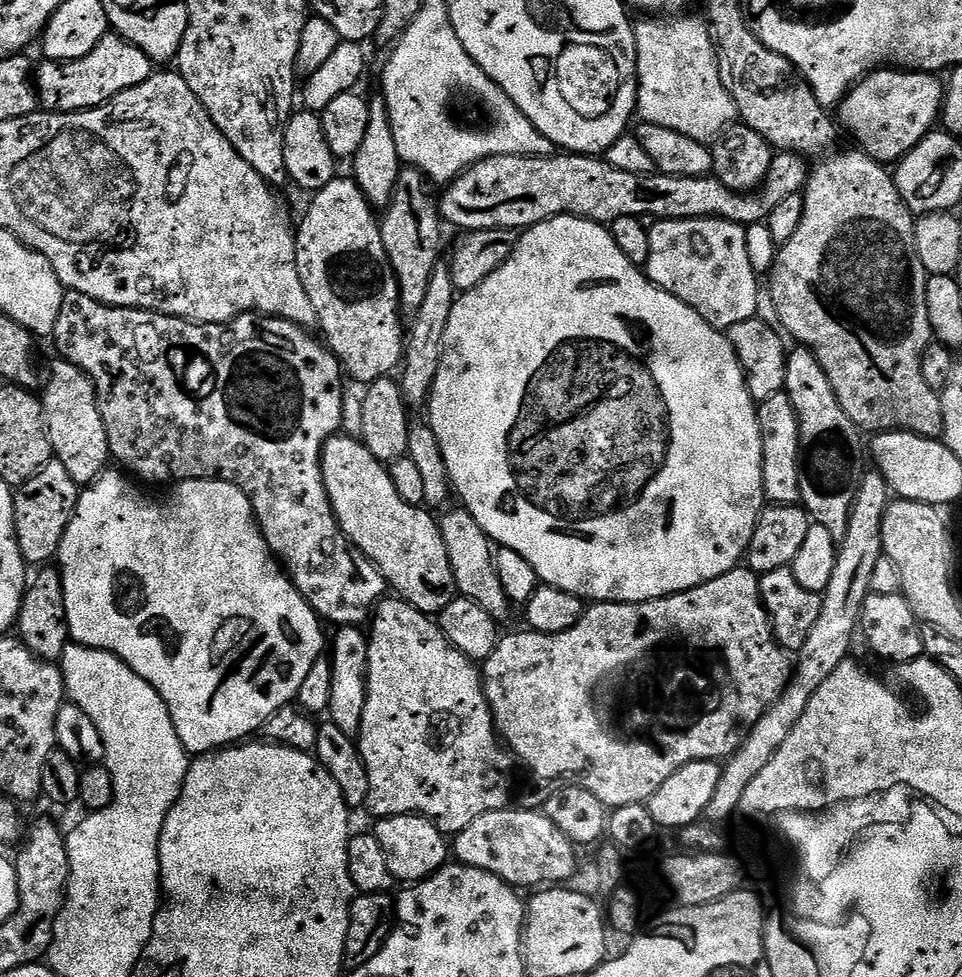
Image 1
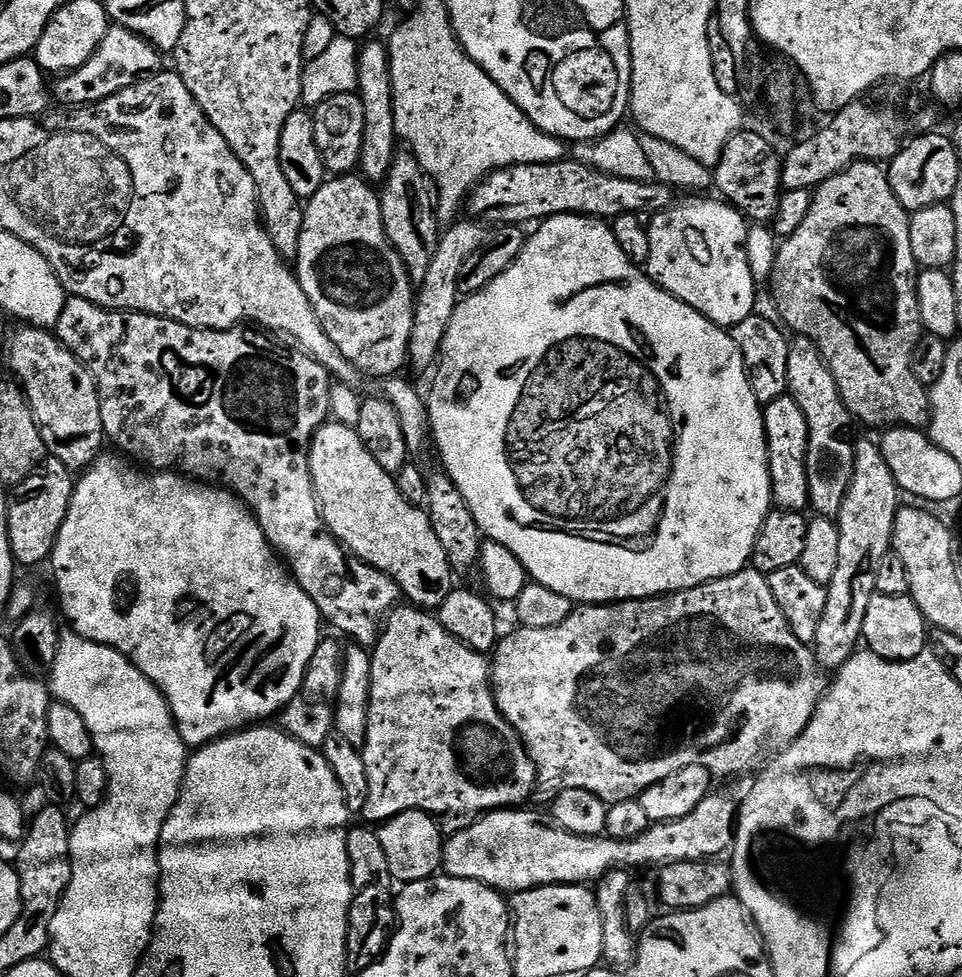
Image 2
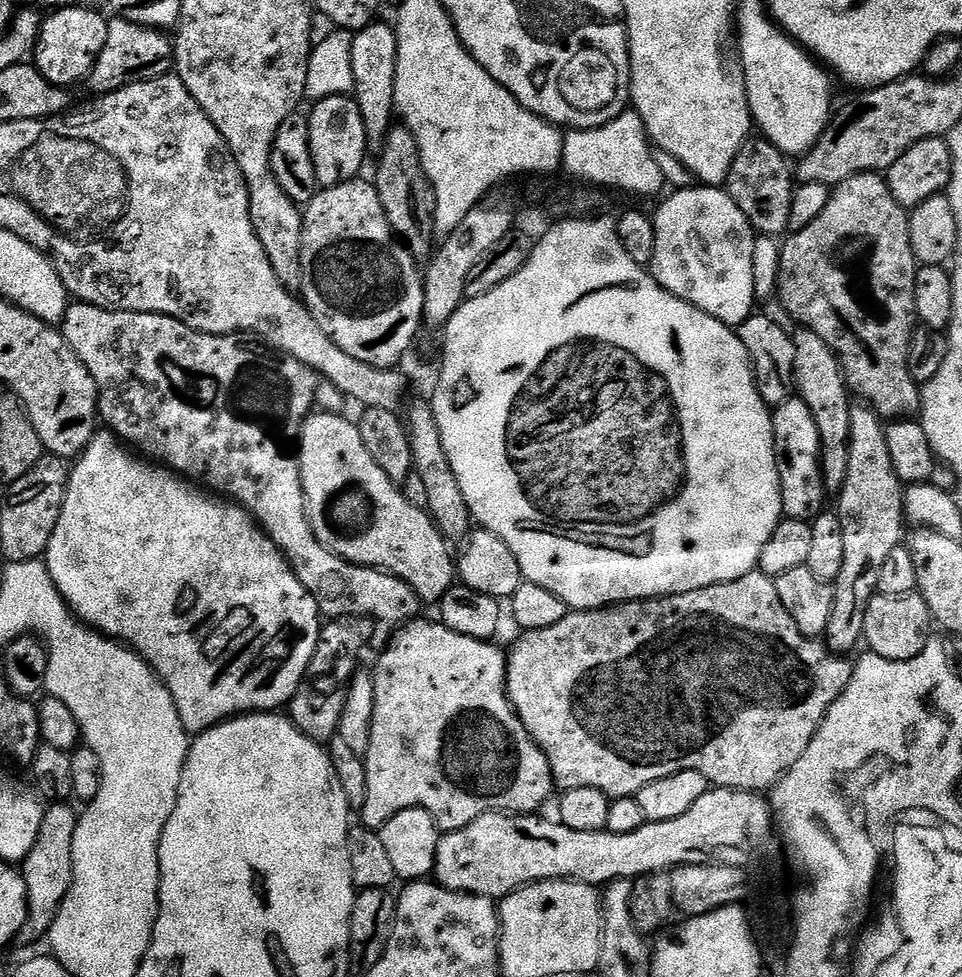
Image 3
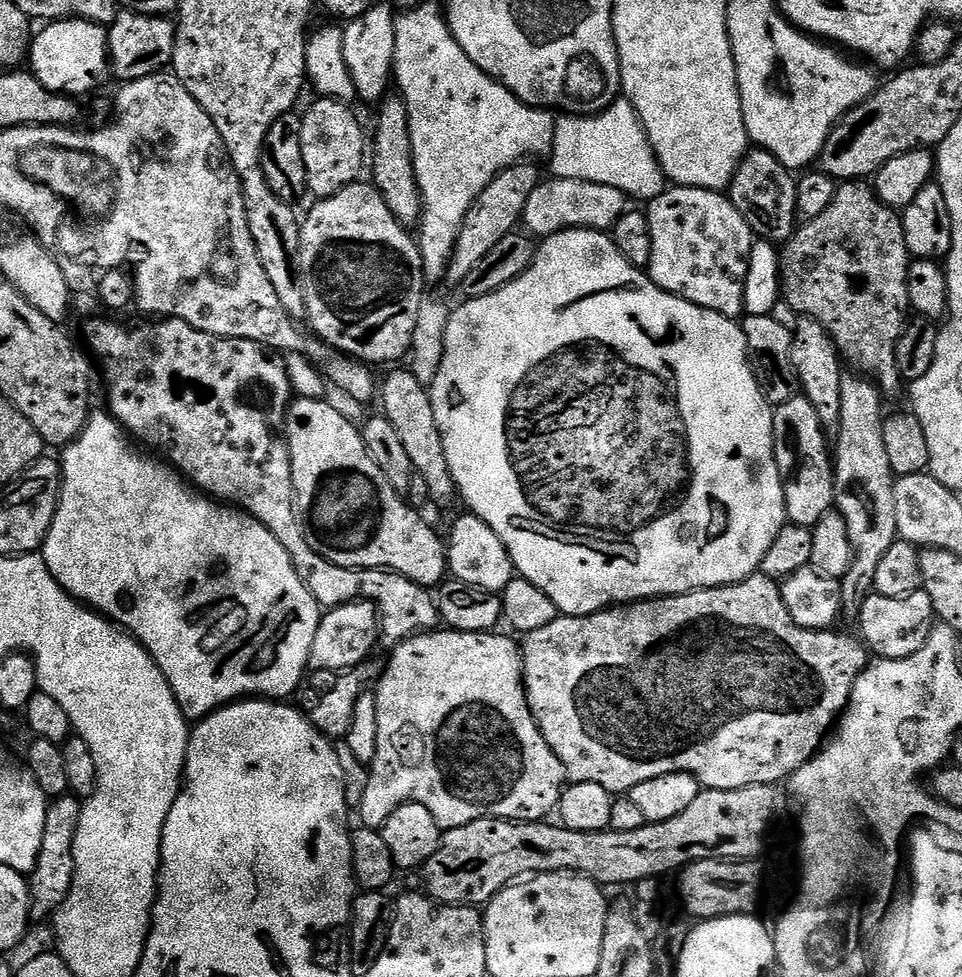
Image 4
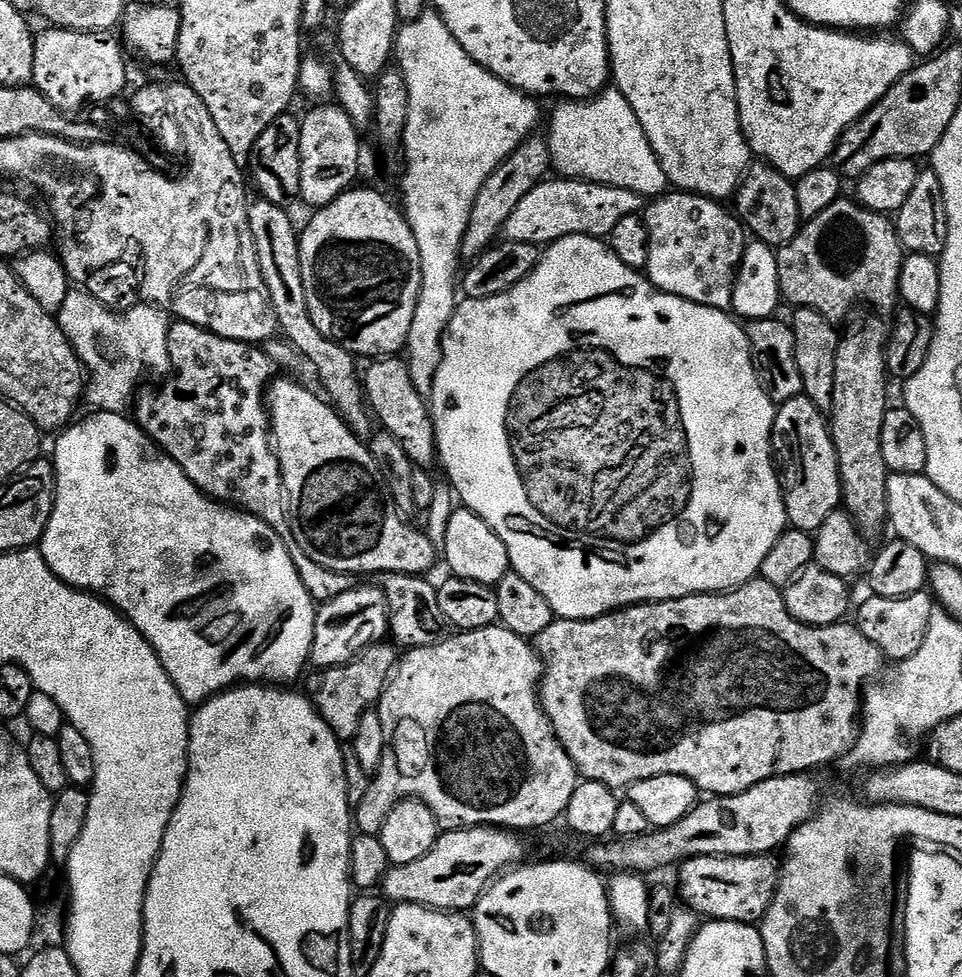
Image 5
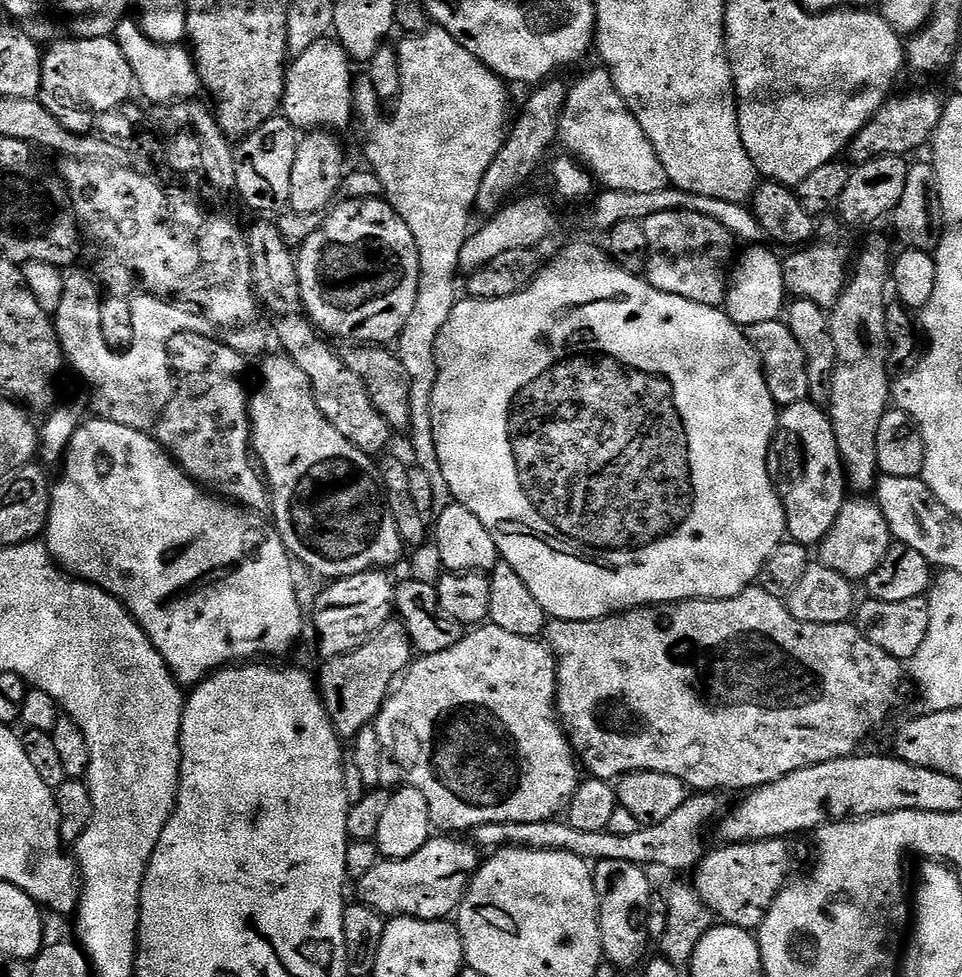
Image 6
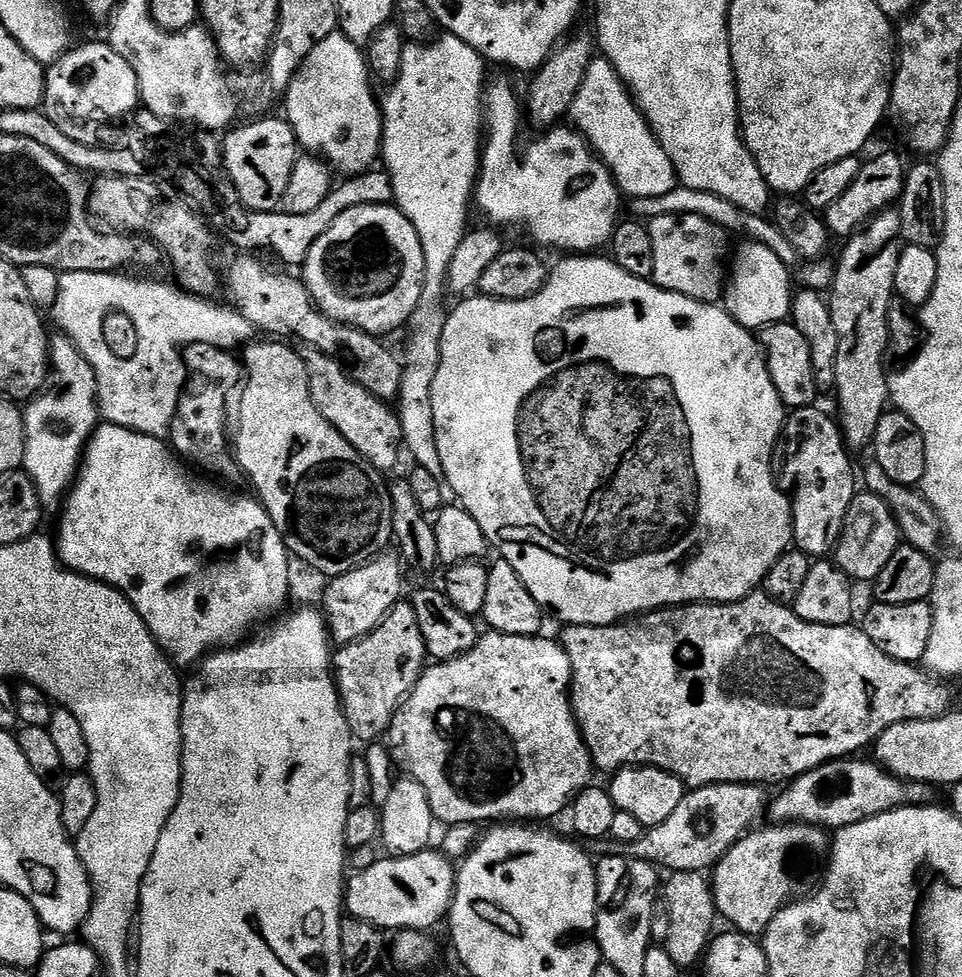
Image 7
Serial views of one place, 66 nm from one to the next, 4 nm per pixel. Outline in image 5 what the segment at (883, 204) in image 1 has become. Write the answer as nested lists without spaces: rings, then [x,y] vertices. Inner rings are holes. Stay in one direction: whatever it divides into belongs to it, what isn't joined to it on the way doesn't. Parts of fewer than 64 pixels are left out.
[[[842,198],[834,202],[830,210],[822,210],[818,218],[807,221],[800,233],[776,252],[780,295],[787,303],[789,300],[792,306],[818,310],[822,318],[833,322],[847,321],[853,315],[851,312],[855,304],[873,304],[877,313],[891,313],[900,300],[900,275],[905,255],[896,225],[885,213],[870,210],[855,199]]]

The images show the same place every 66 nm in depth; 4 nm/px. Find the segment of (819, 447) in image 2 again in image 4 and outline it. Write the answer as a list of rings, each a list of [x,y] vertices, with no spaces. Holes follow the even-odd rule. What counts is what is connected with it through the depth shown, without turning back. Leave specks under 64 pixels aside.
[[[800,316],[797,321],[792,328],[790,358],[800,383],[799,391],[808,399],[810,406],[814,406],[825,433],[834,434],[839,430],[842,418],[842,378],[846,374],[842,357],[836,343],[818,321],[811,320],[809,316]]]

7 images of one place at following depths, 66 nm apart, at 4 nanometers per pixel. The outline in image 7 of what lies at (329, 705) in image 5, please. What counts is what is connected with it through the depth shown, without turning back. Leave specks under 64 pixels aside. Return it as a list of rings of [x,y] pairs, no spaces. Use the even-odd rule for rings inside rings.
[[[411,602],[394,605],[388,617],[370,634],[358,638],[358,642],[343,645],[333,655],[340,707],[353,737],[359,743],[361,740],[361,745],[367,746],[387,737],[397,710],[420,681],[428,659],[422,626]]]

